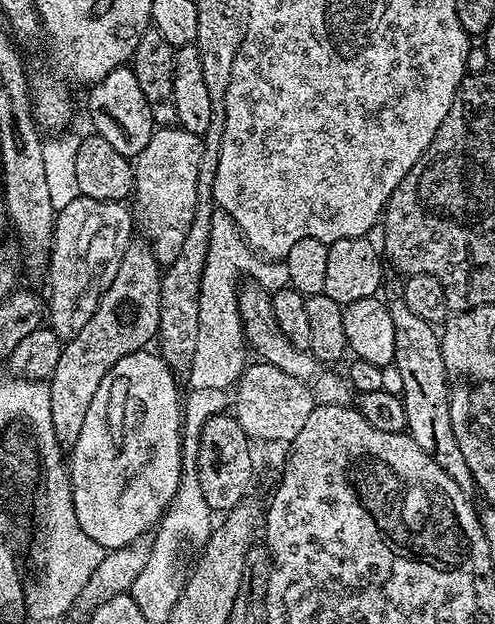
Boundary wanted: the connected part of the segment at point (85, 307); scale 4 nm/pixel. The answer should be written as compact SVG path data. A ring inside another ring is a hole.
M78 196L56 213L54 218L54 242L50 248L50 301L48 297L48 325L56 331L56 335L63 343L70 341L84 328L84 323L91 319L96 311L101 297L112 281L116 278L120 261L124 251L128 247L133 229L136 229L136 221L126 210L127 206L121 201L101 201L100 199L88 199Z

